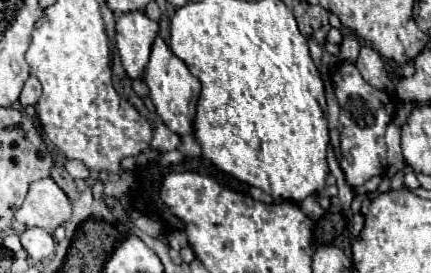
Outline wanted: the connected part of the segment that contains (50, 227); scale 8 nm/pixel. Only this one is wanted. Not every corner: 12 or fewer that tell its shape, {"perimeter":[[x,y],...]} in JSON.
{"perimeter":[[52,177],[34,181],[16,221],[52,233],[72,203]]}

